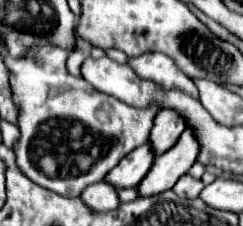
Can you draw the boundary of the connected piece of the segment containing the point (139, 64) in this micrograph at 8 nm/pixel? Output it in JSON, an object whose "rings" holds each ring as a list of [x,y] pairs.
{"rings":[[[147,51],[139,57],[129,57],[127,65],[137,73],[137,77],[149,79],[149,81],[157,83],[161,89],[177,87],[177,89],[185,91],[187,95],[193,95],[195,99],[199,99],[195,83],[173,63],[173,59],[169,59],[163,53]]]}

